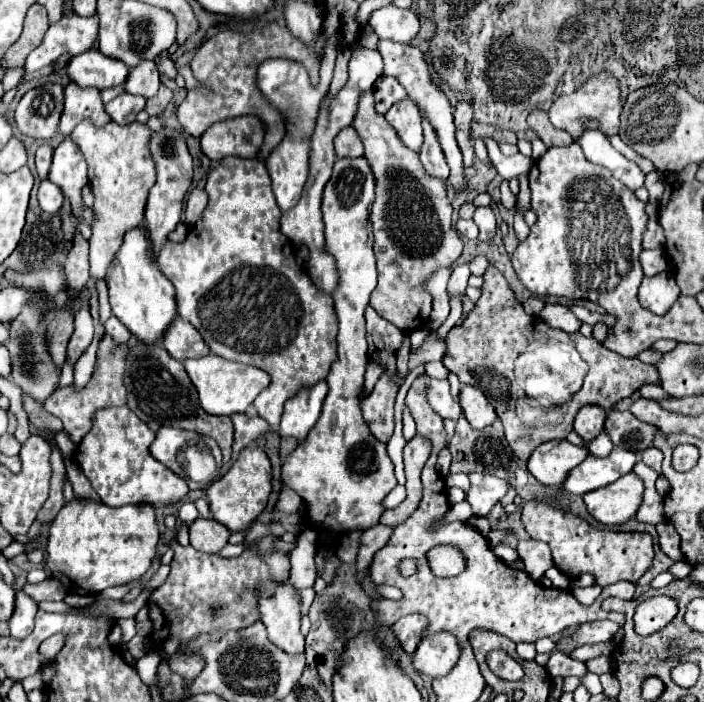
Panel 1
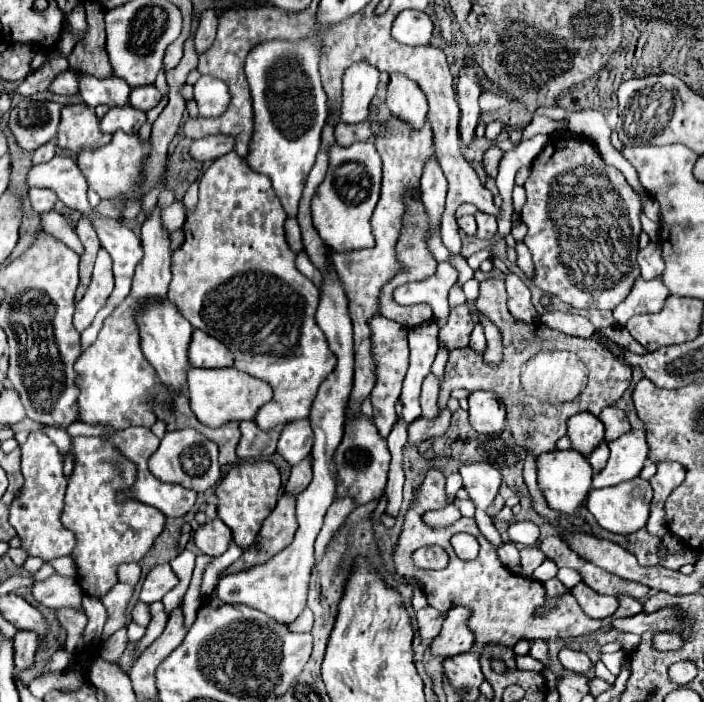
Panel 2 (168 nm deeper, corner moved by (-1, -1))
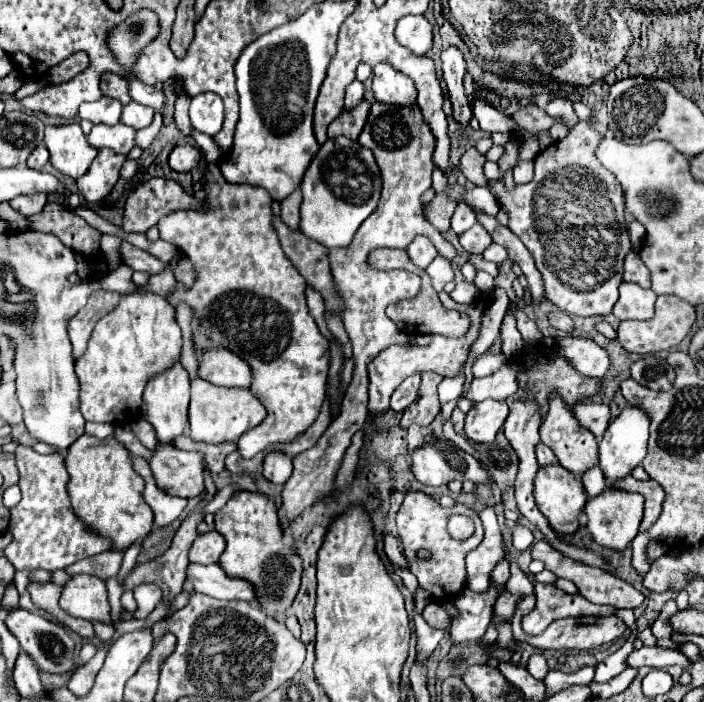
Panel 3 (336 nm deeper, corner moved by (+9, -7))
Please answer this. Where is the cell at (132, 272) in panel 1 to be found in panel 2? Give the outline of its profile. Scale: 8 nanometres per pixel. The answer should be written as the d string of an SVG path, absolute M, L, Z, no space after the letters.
M150 302L150 306L146 306L146 310L138 316L138 328L142 338L142 352L146 360L154 366L158 380L170 390L174 390L174 394L180 394L186 386L186 372L190 368L188 346L194 328L170 302Z

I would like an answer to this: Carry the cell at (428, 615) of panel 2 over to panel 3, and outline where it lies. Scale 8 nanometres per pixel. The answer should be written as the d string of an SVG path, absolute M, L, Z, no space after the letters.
M430 602L430 604L424 608L422 616L424 616L424 620L426 620L432 628L446 630L446 628L450 626L450 616L446 614L446 610L444 610L444 608L440 608L440 606L438 606L438 604L434 604L434 602Z

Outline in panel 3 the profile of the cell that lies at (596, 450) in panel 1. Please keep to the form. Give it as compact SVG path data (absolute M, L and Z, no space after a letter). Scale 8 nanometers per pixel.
M592 466L592 468L588 468L588 470L582 474L582 484L584 484L584 488L586 488L586 492L588 492L590 498L598 496L600 490L606 488L606 484L604 484L604 474L600 472L598 466Z

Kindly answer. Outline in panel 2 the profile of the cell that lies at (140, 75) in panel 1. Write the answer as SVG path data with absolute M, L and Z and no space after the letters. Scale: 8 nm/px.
M138 86L130 94L130 106L138 108L142 112L148 112L148 110L152 110L160 102L160 98L162 96L156 90L156 86Z

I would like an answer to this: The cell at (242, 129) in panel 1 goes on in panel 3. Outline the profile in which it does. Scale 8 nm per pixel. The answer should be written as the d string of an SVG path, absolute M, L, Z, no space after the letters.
M182 144L182 146L176 146L172 152L170 152L170 168L176 170L176 172L190 172L192 168L198 166L202 158L202 152L198 146L194 144Z

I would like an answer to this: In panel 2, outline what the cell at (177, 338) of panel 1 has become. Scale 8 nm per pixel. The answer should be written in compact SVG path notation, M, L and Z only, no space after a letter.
M194 330L192 342L190 342L190 364L196 368L230 368L234 366L234 354L216 340L214 336L208 336L202 330Z

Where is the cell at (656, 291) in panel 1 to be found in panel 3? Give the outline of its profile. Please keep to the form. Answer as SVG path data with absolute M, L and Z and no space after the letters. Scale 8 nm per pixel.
M622 282L620 298L612 308L612 314L618 320L648 320L654 316L656 294L652 290L644 290L638 284Z

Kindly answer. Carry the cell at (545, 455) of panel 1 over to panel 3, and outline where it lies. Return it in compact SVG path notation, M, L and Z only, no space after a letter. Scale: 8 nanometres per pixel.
M560 464L542 466L540 472L536 474L536 480L534 480L534 496L536 496L536 504L538 504L540 512L544 512L544 516L550 522L550 526L558 534L572 534L572 532L576 532L578 516L580 516L588 496L584 492L582 482L572 472L568 472Z

